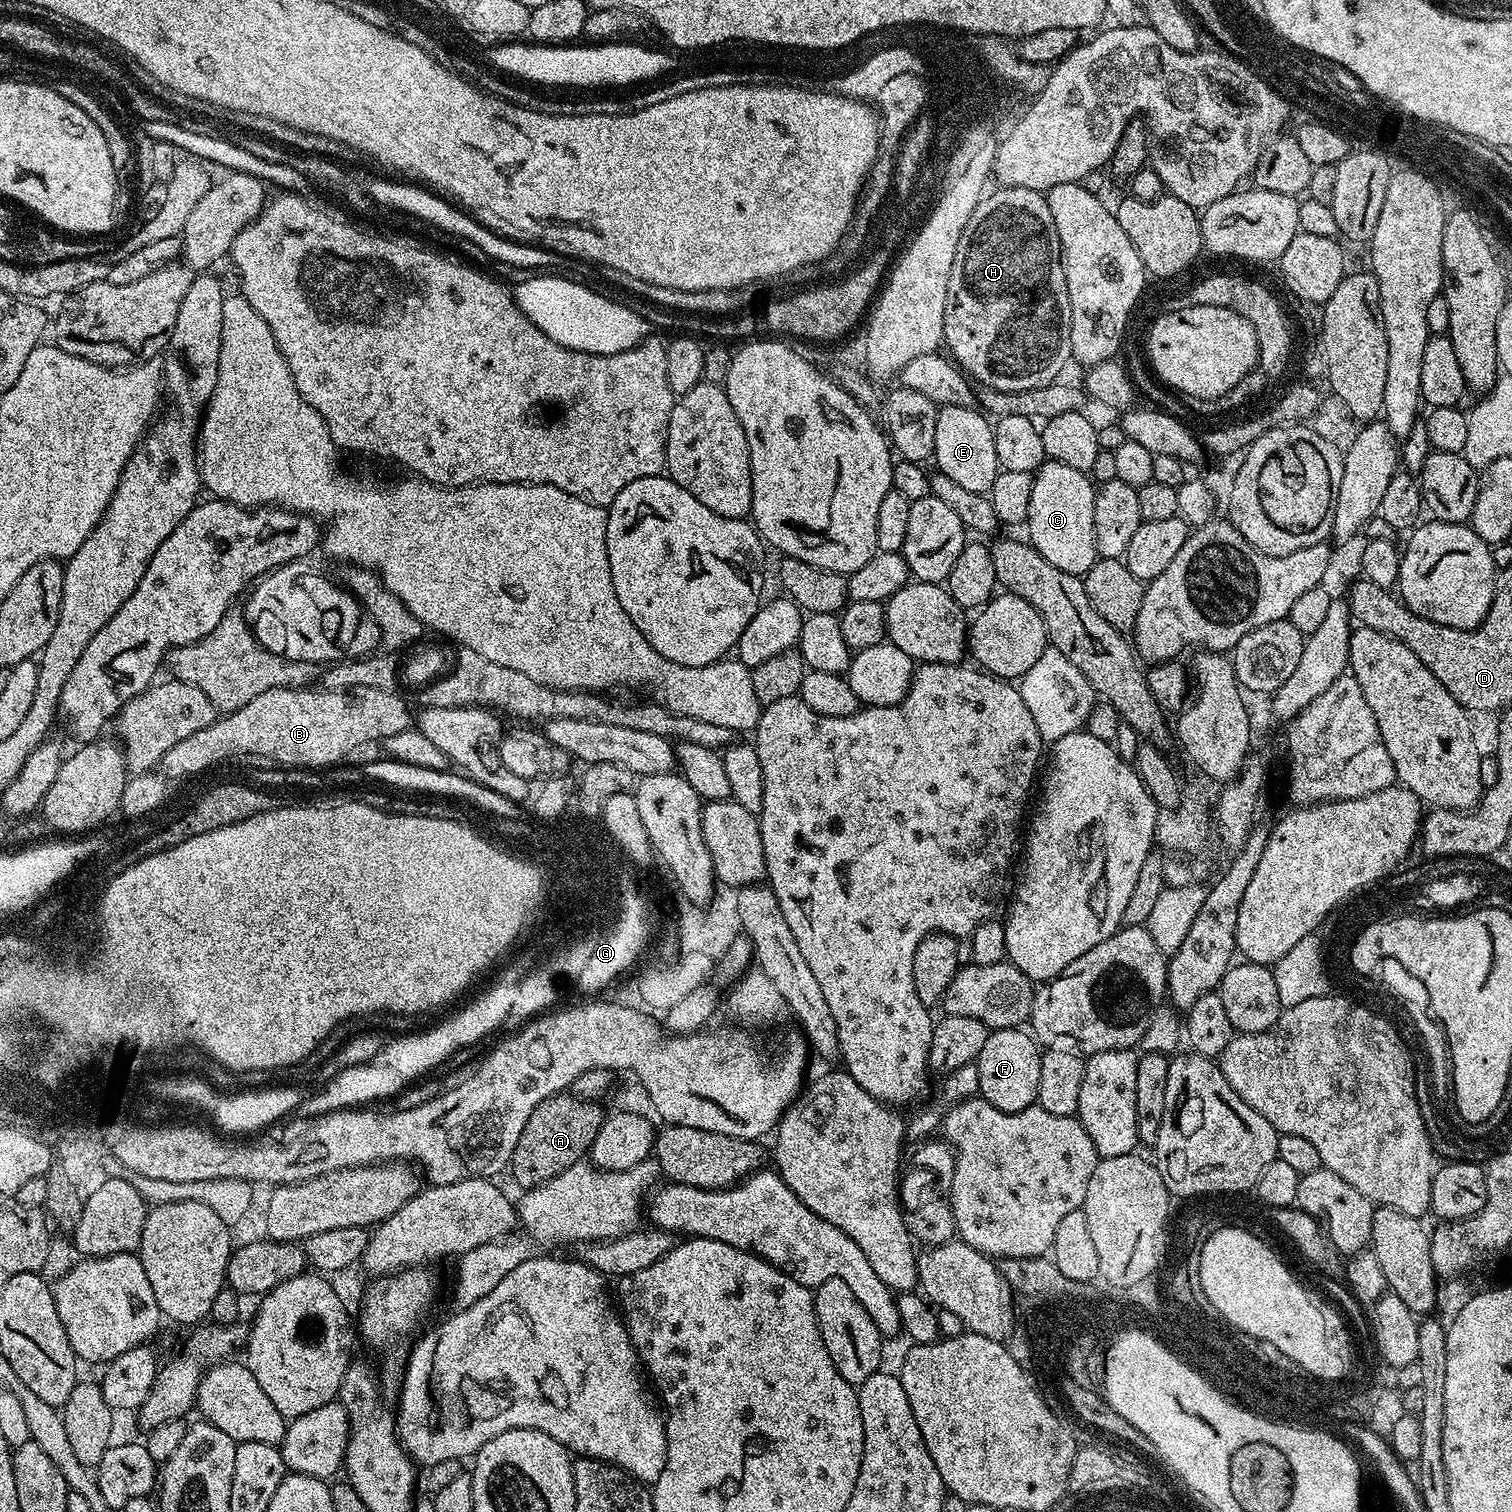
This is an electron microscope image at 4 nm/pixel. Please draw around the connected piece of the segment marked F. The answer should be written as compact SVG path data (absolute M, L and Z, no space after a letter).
M998 1028L989 1031L986 1046L982 1046L975 1062L980 1081L979 1095L990 1106L1003 1112L1026 1110L1036 1104L1040 1053L1037 1041L1020 1028Z

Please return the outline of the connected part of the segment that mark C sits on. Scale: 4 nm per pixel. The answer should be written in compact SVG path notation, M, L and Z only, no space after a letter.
M1048 460L1034 473L1030 510L1026 521L1027 539L1032 547L1058 570L1083 577L1097 562L1094 542L1094 502L1096 488L1083 472L1074 466L1062 466L1062 462Z

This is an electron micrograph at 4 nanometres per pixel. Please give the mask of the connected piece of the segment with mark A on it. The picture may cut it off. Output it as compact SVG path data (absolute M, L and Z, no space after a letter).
M571 1094L551 1096L534 1106L534 1114L526 1118L522 1138L518 1138L518 1146L514 1146L510 1161L510 1173L521 1184L521 1189L531 1190L550 1182L550 1178L581 1163L589 1155L606 1115L605 1109L599 1107L601 1105L597 1101L584 1100Z

